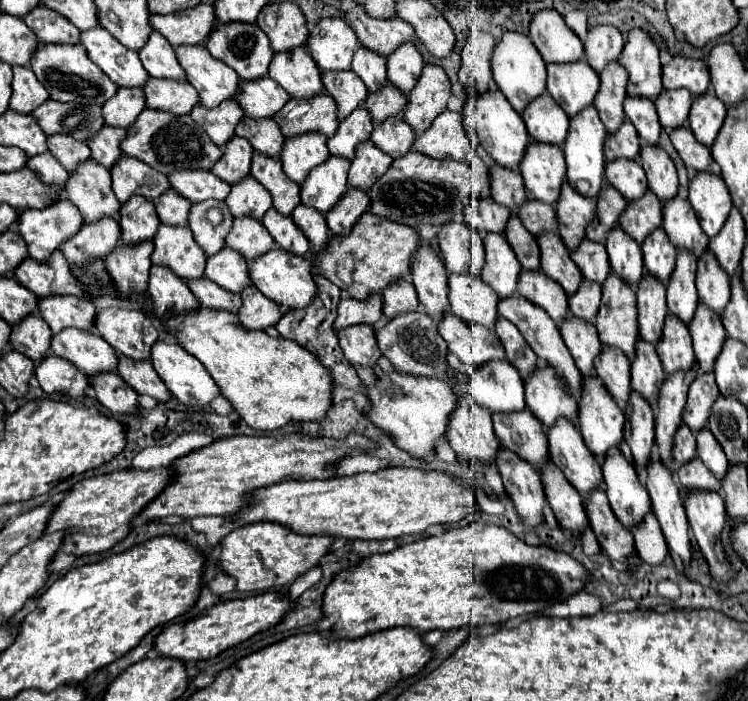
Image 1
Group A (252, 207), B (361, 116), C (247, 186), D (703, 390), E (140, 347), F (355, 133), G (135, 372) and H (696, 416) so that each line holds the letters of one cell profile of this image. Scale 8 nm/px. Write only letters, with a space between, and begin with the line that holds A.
A C
B F
D H
E
G

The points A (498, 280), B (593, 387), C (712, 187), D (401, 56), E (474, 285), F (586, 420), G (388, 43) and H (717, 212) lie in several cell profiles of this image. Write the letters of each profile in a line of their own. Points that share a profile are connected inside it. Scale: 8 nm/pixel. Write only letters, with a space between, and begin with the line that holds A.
A
B F
C H
D
E
G

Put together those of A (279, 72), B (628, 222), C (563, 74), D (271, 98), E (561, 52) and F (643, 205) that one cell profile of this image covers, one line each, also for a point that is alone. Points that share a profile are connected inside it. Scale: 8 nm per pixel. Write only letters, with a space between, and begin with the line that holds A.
A
B F
C
D
E

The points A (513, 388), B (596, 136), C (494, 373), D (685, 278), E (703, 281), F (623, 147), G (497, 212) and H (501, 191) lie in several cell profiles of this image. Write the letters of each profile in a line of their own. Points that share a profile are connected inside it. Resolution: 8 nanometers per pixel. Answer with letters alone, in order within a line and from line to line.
A C
B
D
E
F
G
H

